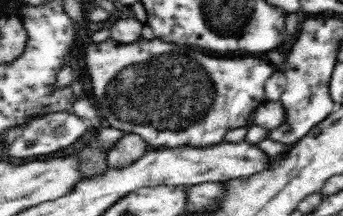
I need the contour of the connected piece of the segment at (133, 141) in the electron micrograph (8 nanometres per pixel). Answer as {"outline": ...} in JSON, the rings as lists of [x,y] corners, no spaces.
{"outline":[[[125,133],[114,141],[110,147],[98,147],[104,152],[104,164],[106,167],[118,169],[138,161],[149,149],[152,149],[147,141],[137,133]]]}

